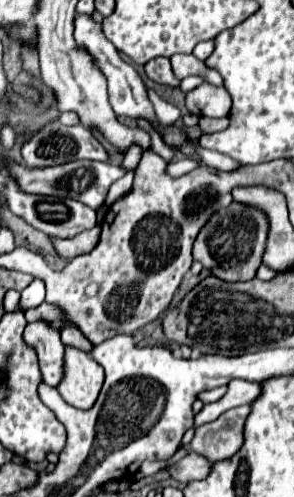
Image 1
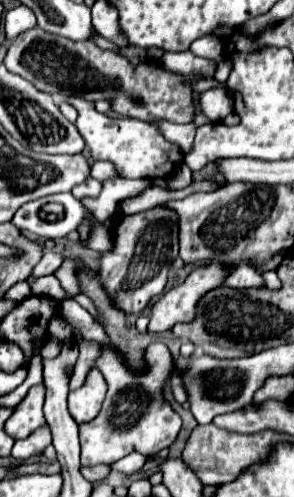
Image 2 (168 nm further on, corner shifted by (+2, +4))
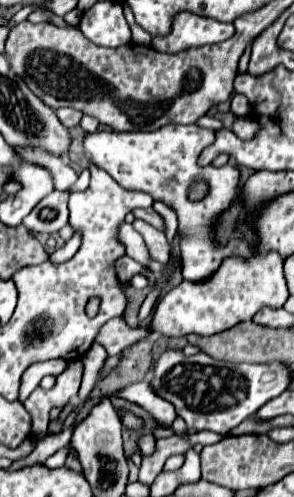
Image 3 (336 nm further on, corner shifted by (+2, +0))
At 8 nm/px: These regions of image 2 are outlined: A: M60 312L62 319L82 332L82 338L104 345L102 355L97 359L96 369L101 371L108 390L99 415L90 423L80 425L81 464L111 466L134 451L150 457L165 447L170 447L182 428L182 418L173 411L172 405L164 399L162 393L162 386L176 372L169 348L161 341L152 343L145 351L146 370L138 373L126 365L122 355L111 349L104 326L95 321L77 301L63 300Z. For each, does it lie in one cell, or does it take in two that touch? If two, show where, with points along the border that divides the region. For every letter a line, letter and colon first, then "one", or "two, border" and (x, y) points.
A: one

